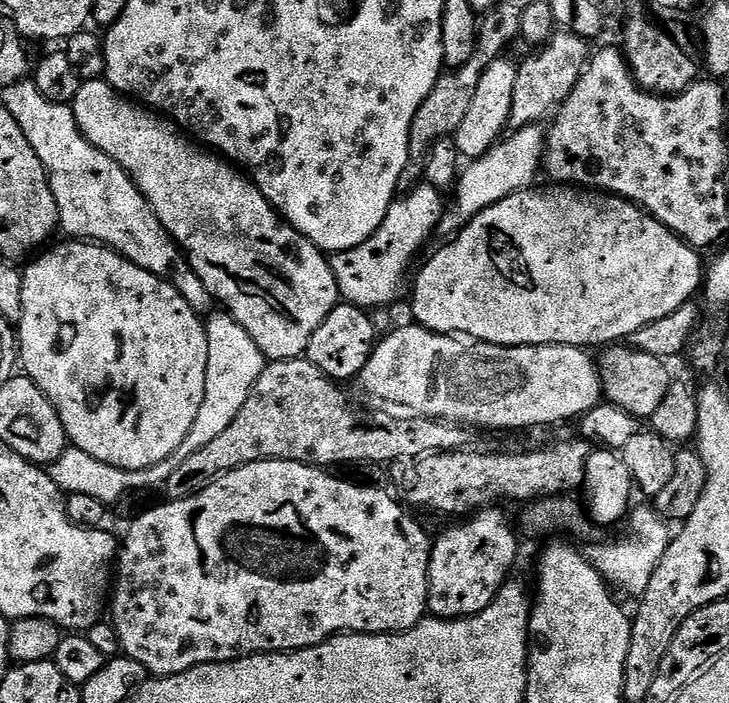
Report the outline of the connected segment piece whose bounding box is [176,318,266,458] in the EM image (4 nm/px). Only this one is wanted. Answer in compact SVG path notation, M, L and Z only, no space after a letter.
M231 319L208 320L208 361L206 362L206 394L202 398L202 406L198 410L198 418L194 418L194 426L190 426L190 434L182 438L182 446L178 446L176 456L183 458L194 454L194 450L200 450L202 446L207 446L238 418L238 410L246 406L246 398L250 398L253 386L258 382L258 378L264 369L266 358L262 350L242 330L242 326L233 323Z

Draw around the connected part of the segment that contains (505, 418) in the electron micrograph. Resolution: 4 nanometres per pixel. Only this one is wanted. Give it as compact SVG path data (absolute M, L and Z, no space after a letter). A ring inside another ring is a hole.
M409 322L405 328L396 328L388 337L381 339L372 350L372 357L359 374L359 383L364 383L364 388L372 396L380 400L389 400L392 404L401 404L412 414L432 416L436 420L451 420L461 426L477 424L480 428L538 428L542 424L558 424L562 420L570 420L582 416L597 404L601 403L602 393L600 386L600 373L597 371L597 361L588 357L589 353L582 348L575 348L573 344L527 344L526 346L498 346L485 340L473 340L459 334L446 332L431 332L421 324Z

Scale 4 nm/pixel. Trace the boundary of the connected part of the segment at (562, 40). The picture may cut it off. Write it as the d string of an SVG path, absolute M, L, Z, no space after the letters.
M560 30L549 36L543 45L533 52L536 53L529 60L519 61L514 78L511 123L516 126L537 124L548 111L551 113L564 103L564 99L574 90L580 72L590 55L590 44L581 36Z

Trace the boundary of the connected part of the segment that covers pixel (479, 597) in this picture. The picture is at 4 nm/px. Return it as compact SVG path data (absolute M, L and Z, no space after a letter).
M484 506L475 513L473 520L468 520L465 524L456 524L453 528L448 528L440 537L435 537L432 545L432 553L430 554L430 562L428 563L428 612L439 620L460 620L463 616L476 616L490 604L495 596L500 593L500 588L509 579L508 571L512 568L512 563L516 560L516 536L517 529L514 527L513 521L508 521L508 516L504 512L499 512L496 506Z

